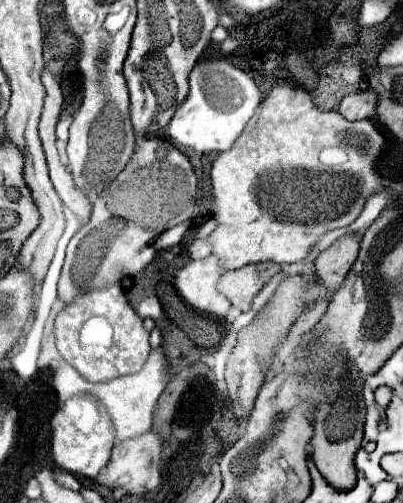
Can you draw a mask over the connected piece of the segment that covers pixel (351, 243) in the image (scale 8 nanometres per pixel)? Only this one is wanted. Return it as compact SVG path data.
M347 234L317 256L315 272L319 280L325 284L329 296L339 288L339 284L351 270L357 258L357 252L359 252L359 236Z

